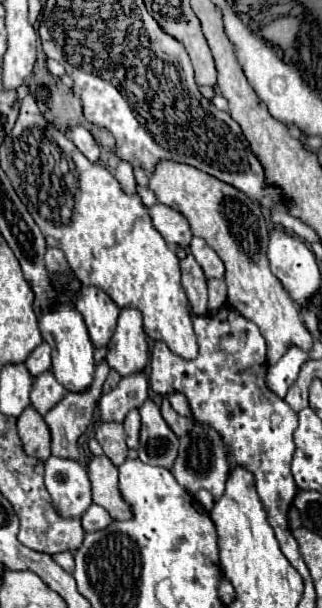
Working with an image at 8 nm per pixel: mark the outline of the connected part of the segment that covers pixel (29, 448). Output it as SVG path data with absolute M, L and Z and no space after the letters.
M26 407L24 413L18 417L16 427L18 427L24 453L40 461L46 461L50 457L50 431L42 415L36 413L32 407Z

